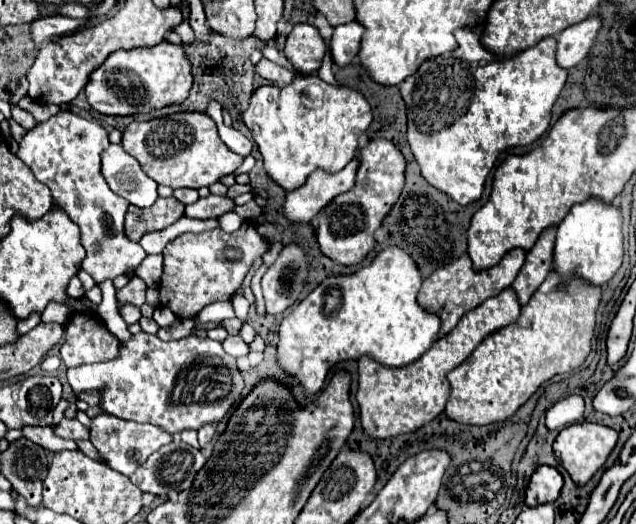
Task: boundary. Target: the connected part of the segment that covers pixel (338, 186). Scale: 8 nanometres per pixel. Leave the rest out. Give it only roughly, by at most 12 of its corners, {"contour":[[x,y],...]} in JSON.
{"contour":[[358,159],[340,173],[312,173],[304,189],[286,193],[290,223],[310,223],[354,185]]}

